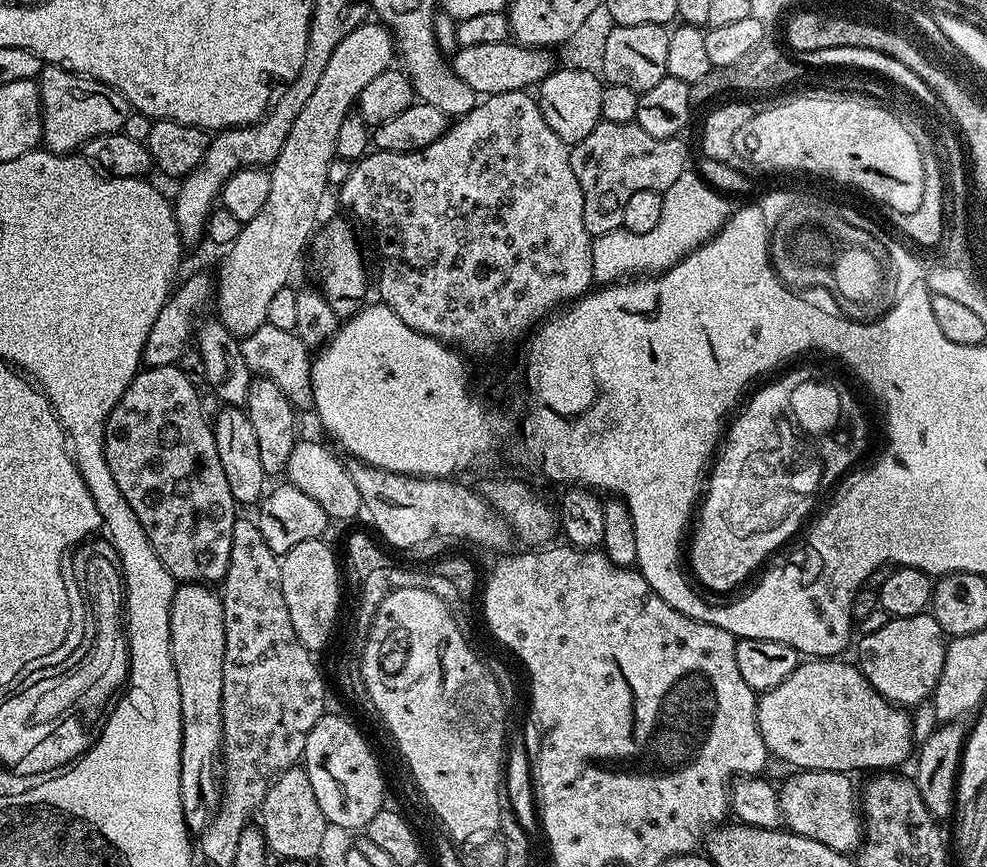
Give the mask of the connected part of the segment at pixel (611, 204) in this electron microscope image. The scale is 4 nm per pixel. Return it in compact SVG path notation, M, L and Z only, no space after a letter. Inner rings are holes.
M601 120L586 138L574 145L570 152L572 169L578 186L582 186L584 221L589 236L595 238L621 227L622 210L626 210L626 202L638 190L663 193L677 181L690 164L688 148L682 141L675 136L654 138L654 134L646 134L634 122Z

